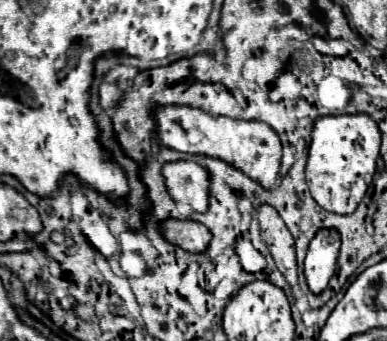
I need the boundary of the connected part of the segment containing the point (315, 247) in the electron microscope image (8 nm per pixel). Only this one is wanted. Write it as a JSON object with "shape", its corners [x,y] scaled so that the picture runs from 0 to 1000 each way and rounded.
{"shape":[[[832,672],[806,701],[786,765],[786,806],[806,859],[827,865],[848,842],[848,824],[868,795],[873,730],[879,689],[863,672]]]}

